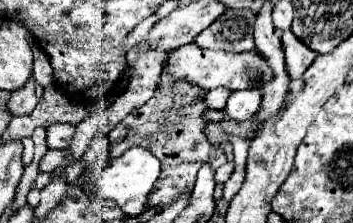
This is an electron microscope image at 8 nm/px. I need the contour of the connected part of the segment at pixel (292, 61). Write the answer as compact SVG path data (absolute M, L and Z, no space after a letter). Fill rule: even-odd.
M290 30L284 32L282 36L282 48L284 48L284 58L286 58L286 72L290 78L300 78L312 60L316 60L316 52L312 52L304 42L300 42Z

